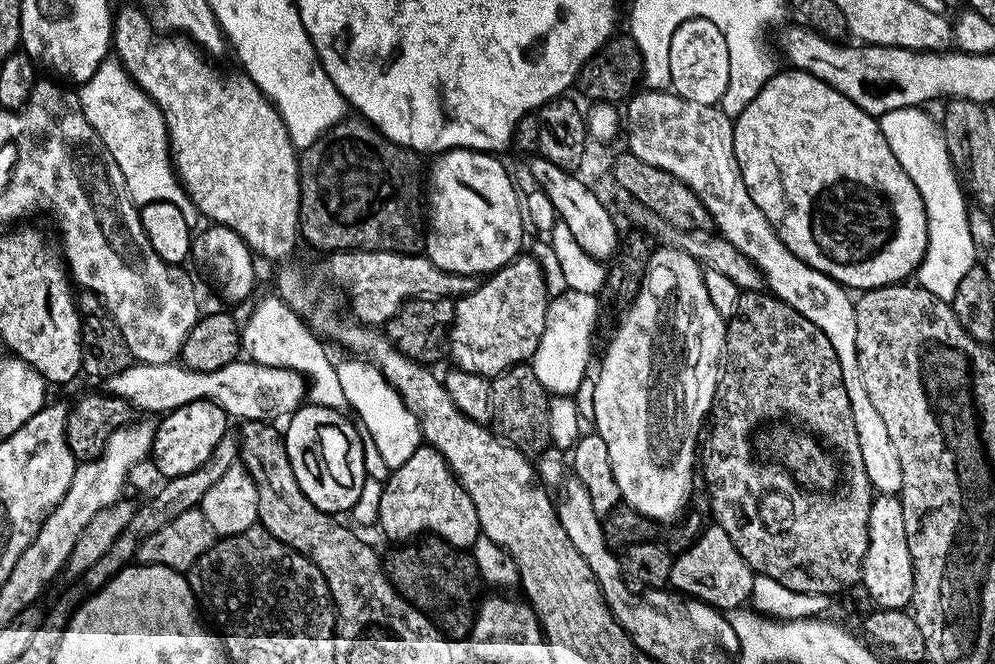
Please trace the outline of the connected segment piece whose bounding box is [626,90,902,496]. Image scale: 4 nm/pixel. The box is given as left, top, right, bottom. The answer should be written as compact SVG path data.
M640 90L635 93L627 101L628 116L626 112L626 132L628 128L628 144L627 151L634 153L642 162L656 166L660 170L664 170L668 174L674 174L674 178L678 178L682 182L686 182L686 186L690 186L690 190L694 190L694 194L702 202L702 206L712 215L712 222L715 231L723 236L726 242L730 242L730 246L734 246L746 258L750 258L753 264L760 270L763 283L766 285L767 291L773 296L777 296L782 302L789 304L794 310L798 310L798 314L802 314L810 322L814 322L814 326L818 326L822 330L822 334L826 334L826 338L830 338L830 346L834 346L834 354L838 354L838 362L842 366L842 378L846 386L846 394L850 398L850 410L854 414L854 430L858 430L858 446L862 450L862 466L866 470L866 478L870 478L873 489L882 496L897 495L902 486L902 462L898 462L898 454L894 450L894 442L890 442L890 433L886 431L886 422L882 422L882 414L878 414L878 410L874 410L874 402L870 402L870 394L866 394L866 386L862 382L862 370L858 366L858 358L856 357L856 305L853 297L846 291L843 284L838 284L831 280L826 274L822 274L818 270L814 270L808 264L804 264L797 258L793 252L788 249L783 242L776 237L775 230L770 226L770 222L766 218L766 214L762 214L762 210L758 210L758 206L754 202L754 198L750 198L750 190L746 190L746 182L742 182L742 174L738 170L738 162L734 158L734 134L732 133L733 121L728 115L720 109L715 103L703 104L702 102L690 102L686 98L677 96L671 90L663 92L653 92L651 90Z

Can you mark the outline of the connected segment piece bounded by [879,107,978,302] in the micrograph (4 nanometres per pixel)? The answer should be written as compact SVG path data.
M923 107L890 110L885 116L879 117L880 129L886 142L890 142L890 150L894 150L894 158L898 158L902 170L906 170L906 174L910 174L910 182L914 182L914 186L918 186L918 194L922 194L922 202L926 210L928 241L924 261L914 273L915 283L919 287L930 290L930 294L951 302L954 298L954 290L958 290L958 282L962 282L966 270L970 270L977 263L978 249L970 234L970 222L968 221L970 204L966 199L966 189L960 177L956 175L956 169L952 167L952 159L944 141L941 125L937 121L935 124L924 112L927 111Z

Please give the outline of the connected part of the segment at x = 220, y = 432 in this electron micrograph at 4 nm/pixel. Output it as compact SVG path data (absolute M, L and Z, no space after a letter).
M195 400L186 406L178 406L163 417L161 424L155 425L156 437L152 440L151 459L156 459L156 468L161 472L161 477L171 478L190 474L210 458L214 446L224 437L230 428L228 413L209 400Z

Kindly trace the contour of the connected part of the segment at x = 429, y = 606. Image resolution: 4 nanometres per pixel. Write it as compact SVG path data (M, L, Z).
M431 534L393 548L396 549L389 554L388 560L386 556L386 571L396 593L428 617L449 640L459 642L463 636L465 639L476 621L475 611L482 596L480 571L471 554L457 551L439 536Z

